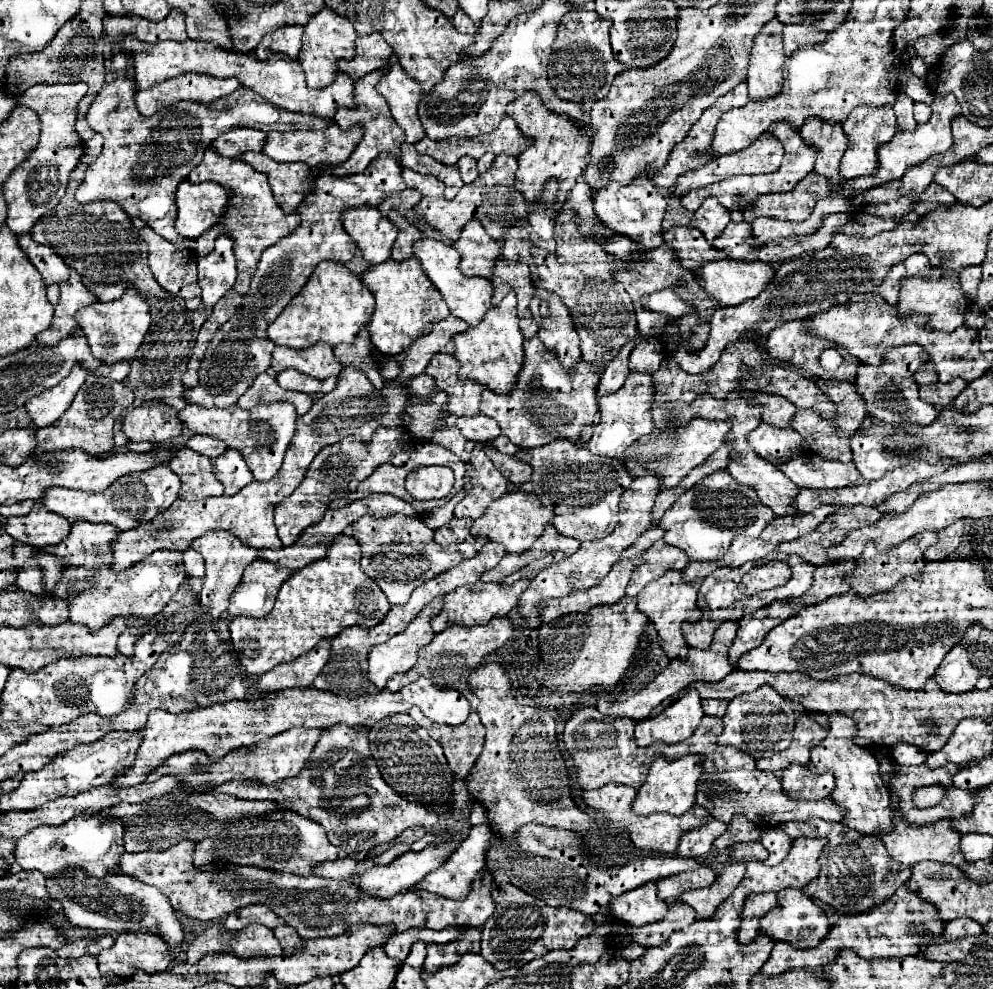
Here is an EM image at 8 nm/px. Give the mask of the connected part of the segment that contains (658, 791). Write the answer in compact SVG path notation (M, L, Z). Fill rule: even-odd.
M685 755L675 761L665 761L663 757L657 757L649 769L649 775L641 789L637 791L637 797L633 801L633 811L637 815L651 815L651 813L671 813L671 815L683 815L695 805L695 793L697 793L697 781L701 775L701 757L699 755Z

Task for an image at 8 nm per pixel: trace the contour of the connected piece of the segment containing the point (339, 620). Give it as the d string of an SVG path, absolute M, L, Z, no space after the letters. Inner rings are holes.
M341 535L329 547L329 557L293 573L281 589L273 611L263 619L233 617L229 631L241 665L251 675L263 675L279 663L289 663L311 651L321 639L331 639L343 629L359 625L373 627L391 611L385 593L361 571L361 545Z

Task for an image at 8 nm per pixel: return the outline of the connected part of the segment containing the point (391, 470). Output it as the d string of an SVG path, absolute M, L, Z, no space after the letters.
M381 465L375 469L375 473L369 479L365 479L359 485L359 491L362 491L361 485L367 485L370 489L369 493L389 493L405 499L405 495L409 495L403 487L407 473L409 473L409 467Z

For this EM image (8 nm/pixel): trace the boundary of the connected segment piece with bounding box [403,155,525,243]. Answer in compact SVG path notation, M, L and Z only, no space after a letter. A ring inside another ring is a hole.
M498 156L495 157L491 169L479 175L471 185L463 185L463 189L453 201L445 201L443 185L441 181L437 181L437 177L425 177L425 175L413 173L411 169L403 169L403 181L407 183L407 187L415 187L423 195L423 199L413 207L417 215L425 219L429 227L441 231L451 243L457 241L461 229L471 219L479 219L481 223L487 225L487 233L491 237L501 239L501 233L505 233L505 225L509 225L509 217L513 217L513 209L525 209L525 205L521 205L521 197L513 193L513 177L518 167L515 156Z

